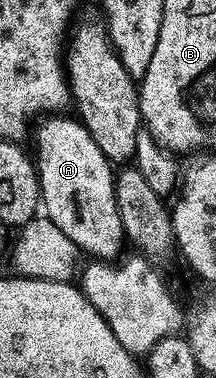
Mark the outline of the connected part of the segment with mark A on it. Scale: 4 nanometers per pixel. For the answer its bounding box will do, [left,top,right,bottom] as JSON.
[35,122,127,254]

